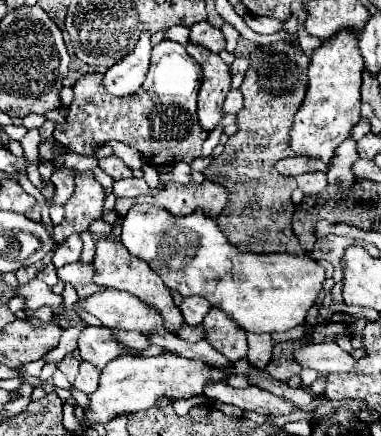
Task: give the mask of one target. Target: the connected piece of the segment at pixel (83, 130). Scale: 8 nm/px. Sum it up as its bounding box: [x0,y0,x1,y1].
[53,40,207,166]

